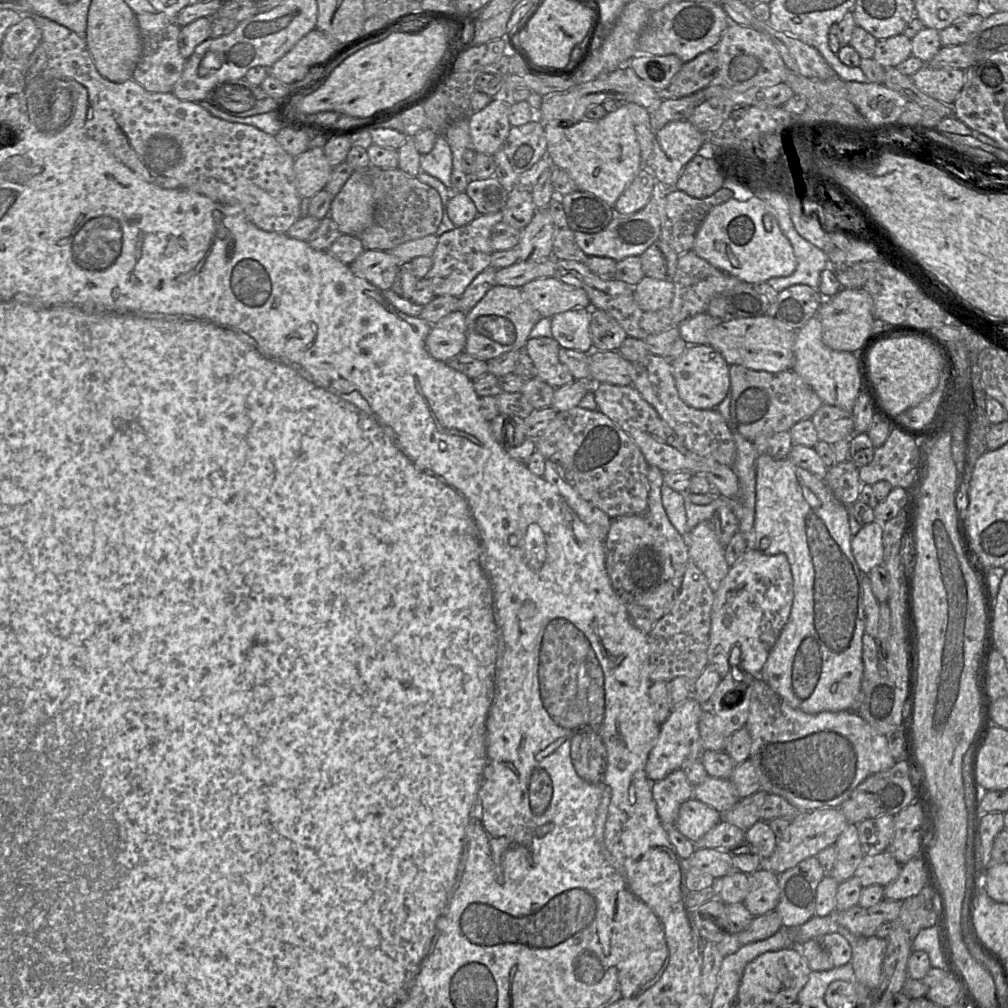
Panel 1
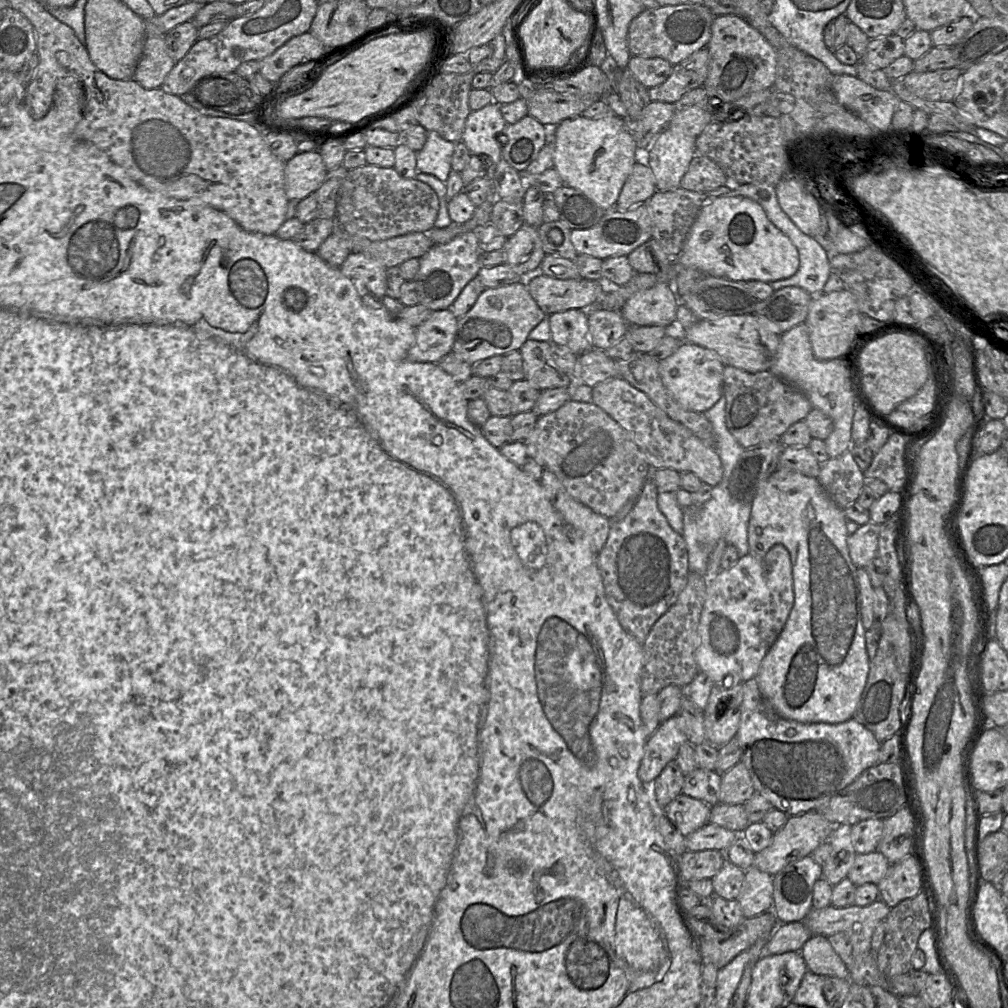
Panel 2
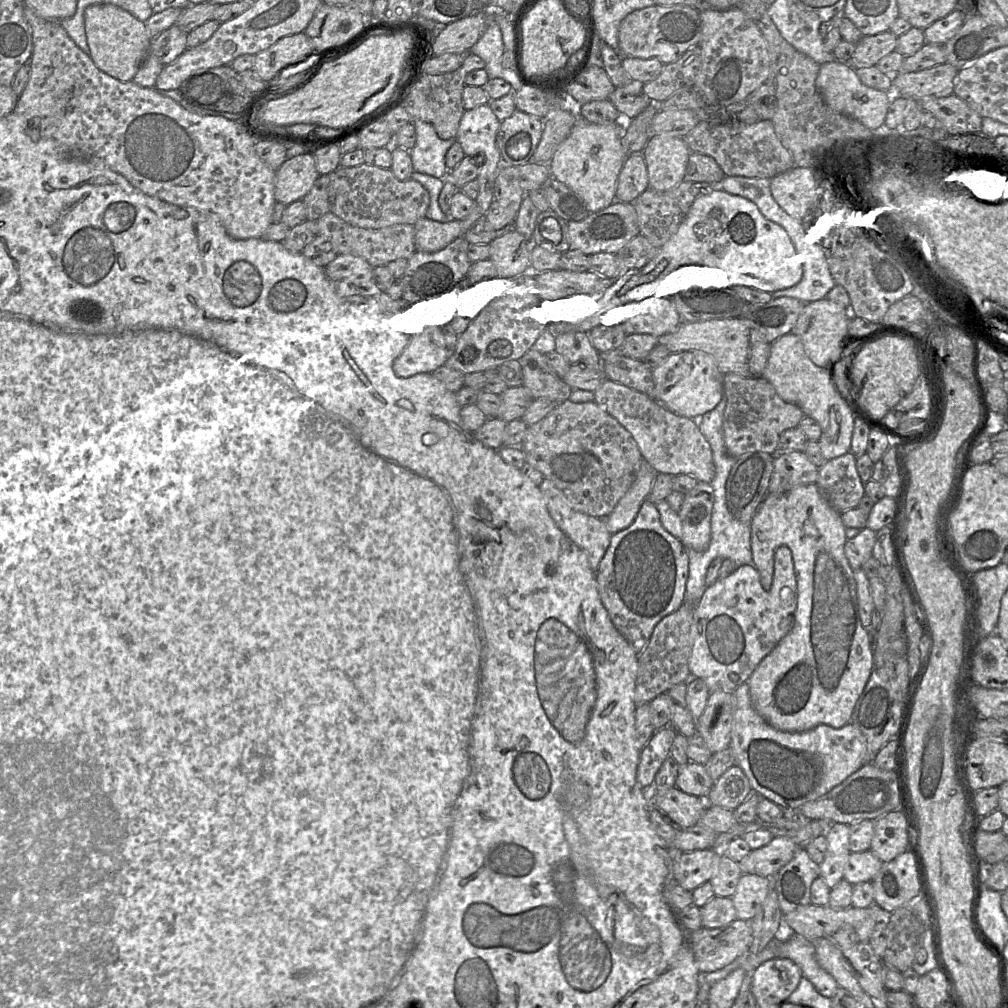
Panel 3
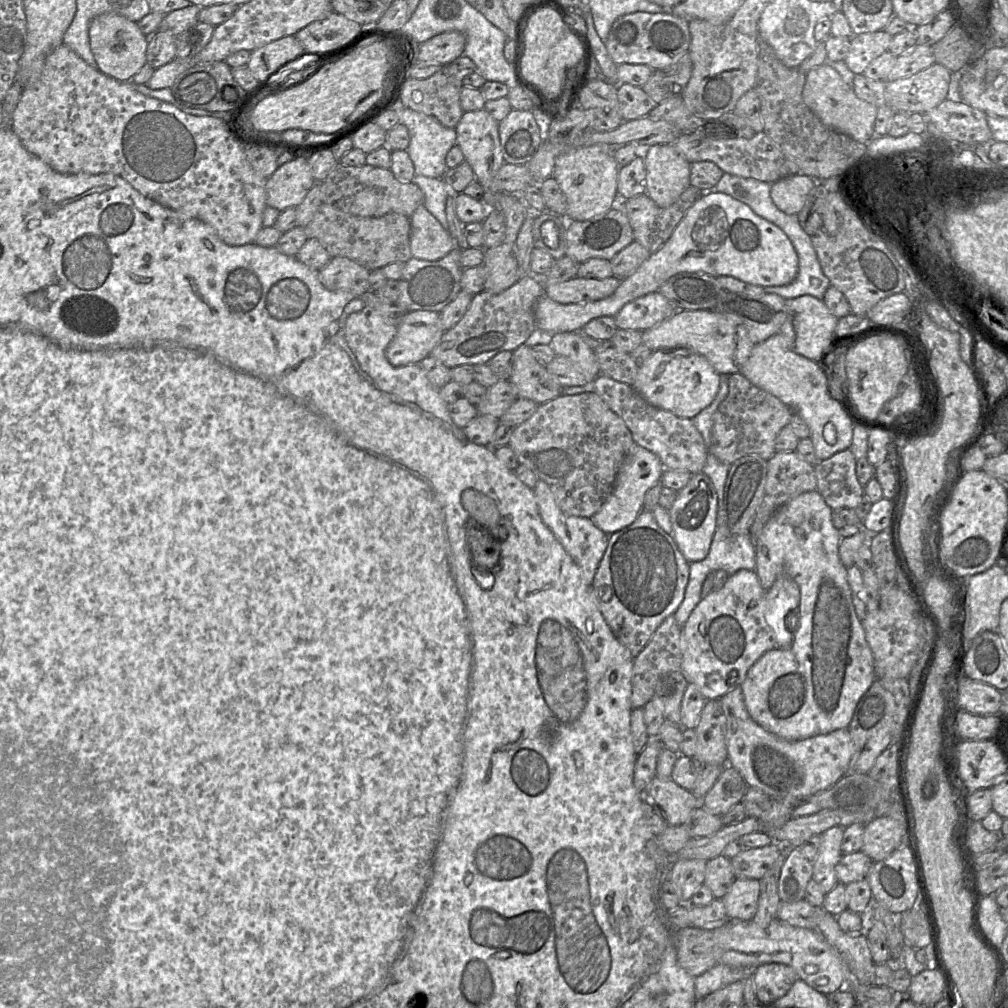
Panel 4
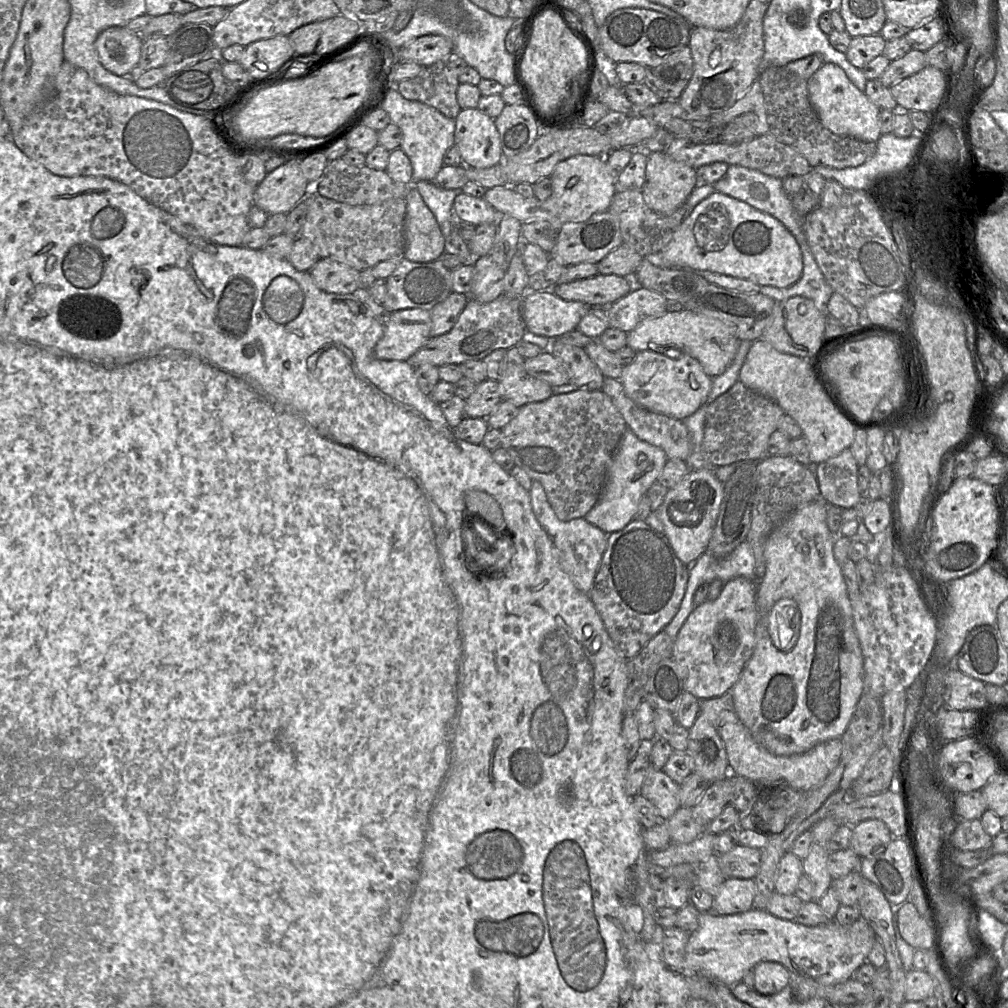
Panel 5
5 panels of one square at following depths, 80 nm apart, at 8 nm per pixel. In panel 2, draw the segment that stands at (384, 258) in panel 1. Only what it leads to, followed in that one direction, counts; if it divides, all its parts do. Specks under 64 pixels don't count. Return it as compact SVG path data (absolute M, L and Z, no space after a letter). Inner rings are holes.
M351 252L339 267L341 273L366 288L376 298L386 295L386 269L380 261L361 252Z

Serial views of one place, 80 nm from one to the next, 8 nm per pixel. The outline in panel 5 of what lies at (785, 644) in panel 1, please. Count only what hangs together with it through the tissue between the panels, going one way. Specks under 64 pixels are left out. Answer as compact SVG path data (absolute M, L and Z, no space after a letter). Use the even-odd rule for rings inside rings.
M822 498L807 503L768 536L764 547L766 572L757 583L755 648L738 681L730 690L740 722L761 746L777 756L803 754L820 743L841 738L865 693L864 658L842 567L834 556L833 547L837 536L827 526L827 504L829 503ZM782 599L791 599L797 604L797 608L793 604L785 605L775 615L773 622L780 642L782 636L796 631L798 617L798 640L788 652L783 652L774 645L770 633L770 612Z

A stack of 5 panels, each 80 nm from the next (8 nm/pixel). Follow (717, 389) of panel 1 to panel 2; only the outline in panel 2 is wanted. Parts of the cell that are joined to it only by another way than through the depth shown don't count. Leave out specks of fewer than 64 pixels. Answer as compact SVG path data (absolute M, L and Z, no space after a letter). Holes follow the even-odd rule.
M682 342L674 354L659 362L662 381L674 400L684 409L704 413L723 395L725 365L714 351Z

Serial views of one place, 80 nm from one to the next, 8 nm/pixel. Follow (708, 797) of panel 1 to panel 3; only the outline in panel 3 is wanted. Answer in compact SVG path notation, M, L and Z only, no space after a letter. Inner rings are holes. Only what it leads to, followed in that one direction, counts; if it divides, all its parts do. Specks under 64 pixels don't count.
M690 761L685 765L679 765L675 785L682 792L705 799L714 783L715 781L709 776L705 765Z

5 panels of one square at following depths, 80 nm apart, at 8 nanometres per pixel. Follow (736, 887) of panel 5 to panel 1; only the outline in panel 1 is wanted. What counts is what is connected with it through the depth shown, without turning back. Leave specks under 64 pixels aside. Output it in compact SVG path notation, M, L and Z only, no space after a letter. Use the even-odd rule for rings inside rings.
M759 868L749 877L749 891L742 902L755 917L776 910L779 900L778 875Z

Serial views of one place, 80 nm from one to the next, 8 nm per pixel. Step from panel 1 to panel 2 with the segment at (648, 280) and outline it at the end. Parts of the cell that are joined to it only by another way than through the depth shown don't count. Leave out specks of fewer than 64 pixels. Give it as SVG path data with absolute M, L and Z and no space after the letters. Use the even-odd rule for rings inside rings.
M660 282L632 295L621 309L621 315L630 326L673 327L678 302L673 285Z

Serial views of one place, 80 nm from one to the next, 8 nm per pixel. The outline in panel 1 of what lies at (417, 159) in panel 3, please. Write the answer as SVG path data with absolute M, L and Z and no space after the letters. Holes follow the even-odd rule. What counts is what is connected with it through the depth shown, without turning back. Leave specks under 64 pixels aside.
M438 135L432 150L421 155L420 171L439 179L446 187L451 187L452 152L443 135Z

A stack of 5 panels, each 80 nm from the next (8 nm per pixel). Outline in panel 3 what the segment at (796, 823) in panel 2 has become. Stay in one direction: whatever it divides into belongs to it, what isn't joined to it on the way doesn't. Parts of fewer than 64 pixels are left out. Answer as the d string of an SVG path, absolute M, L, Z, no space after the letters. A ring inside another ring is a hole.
M773 837L767 845L751 850L744 858L742 858L738 865L742 874L756 874L759 876L775 876L777 872L786 865L795 855L799 848L804 848L805 845L799 845L788 837Z

